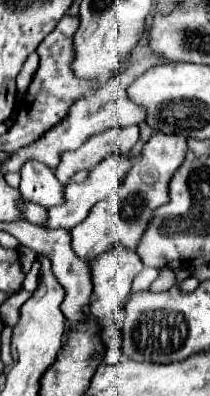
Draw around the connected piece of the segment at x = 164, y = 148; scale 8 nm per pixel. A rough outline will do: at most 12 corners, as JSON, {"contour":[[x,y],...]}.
{"contour":[[154,134],[118,190],[74,226],[92,262],[122,242],[136,250],[184,162],[182,134]]}

